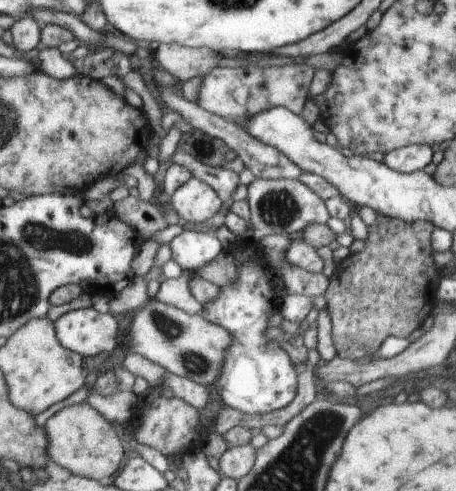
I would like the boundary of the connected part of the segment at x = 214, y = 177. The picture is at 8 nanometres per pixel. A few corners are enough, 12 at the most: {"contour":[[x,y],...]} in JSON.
{"contour":[[183,150],[171,161],[209,184],[222,202],[232,199],[238,173],[206,166]]}

